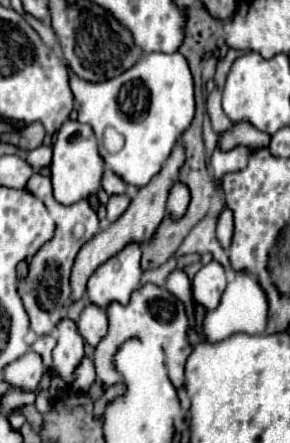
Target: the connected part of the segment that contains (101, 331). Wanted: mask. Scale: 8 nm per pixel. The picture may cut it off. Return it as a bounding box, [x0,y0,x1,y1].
[77,302,107,346]

